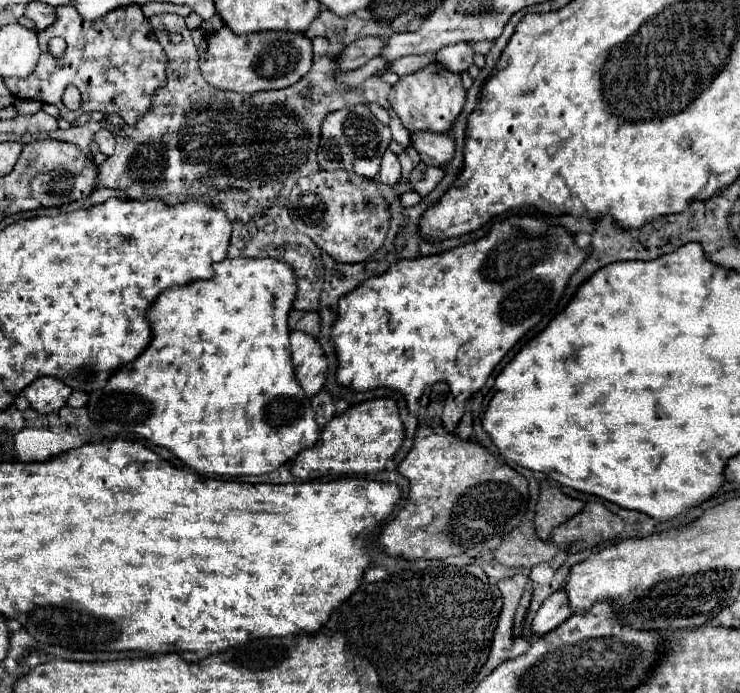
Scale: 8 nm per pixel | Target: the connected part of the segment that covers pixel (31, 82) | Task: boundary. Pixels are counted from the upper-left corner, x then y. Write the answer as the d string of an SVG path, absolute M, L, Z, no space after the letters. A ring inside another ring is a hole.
M70 5L56 7L56 21L38 33L38 41L42 55L36 71L26 79L4 79L4 83L16 99L38 99L40 103L56 105L60 117L66 121L76 121L84 113L100 111L104 115L116 113L128 125L134 125L136 119L152 107L156 89L166 81L166 53L138 5L114 9L114 13L106 13L96 21L84 21ZM52 37L62 37L68 43L60 59L54 59L46 49ZM68 85L76 85L82 95L78 111L70 111L62 103L62 93Z

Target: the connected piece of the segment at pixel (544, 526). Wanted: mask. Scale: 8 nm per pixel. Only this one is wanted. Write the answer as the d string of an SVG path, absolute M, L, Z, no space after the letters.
M554 481L540 483L540 497L536 503L534 529L540 539L550 539L550 531L556 525L562 525L570 517L574 517L584 507L582 501L572 499L562 493L560 485Z

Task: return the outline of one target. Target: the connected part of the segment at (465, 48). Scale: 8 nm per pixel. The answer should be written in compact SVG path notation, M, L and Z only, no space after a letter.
M456 43L456 45L444 47L444 49L440 49L436 53L436 59L446 69L452 69L454 73L466 71L472 65L472 57L474 57L474 51L472 51L472 47L468 43Z

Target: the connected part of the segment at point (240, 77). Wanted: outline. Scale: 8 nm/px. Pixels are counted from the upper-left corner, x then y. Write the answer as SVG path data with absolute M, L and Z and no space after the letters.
M222 27L214 35L202 39L200 47L200 71L204 79L222 91L236 91L242 95L254 95L260 91L284 89L300 81L312 65L312 43L304 33L264 31L238 37L228 27Z

